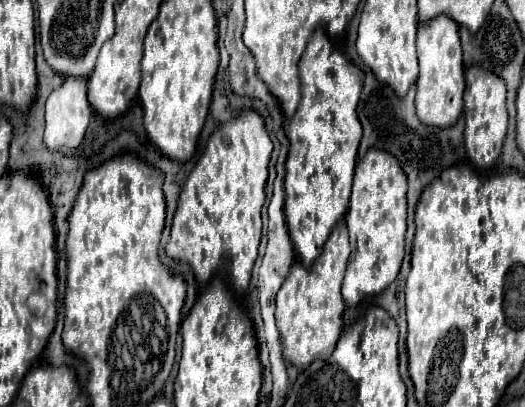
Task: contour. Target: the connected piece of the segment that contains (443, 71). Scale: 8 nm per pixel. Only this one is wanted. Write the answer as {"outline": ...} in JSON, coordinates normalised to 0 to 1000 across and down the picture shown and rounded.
{"outline":[[[853,39],[823,49],[823,59],[800,59],[796,69],[796,152],[800,187],[792,201],[792,270],[808,305],[853,314],[869,305],[880,280],[884,231],[884,152],[872,59],[861,59]]]}

